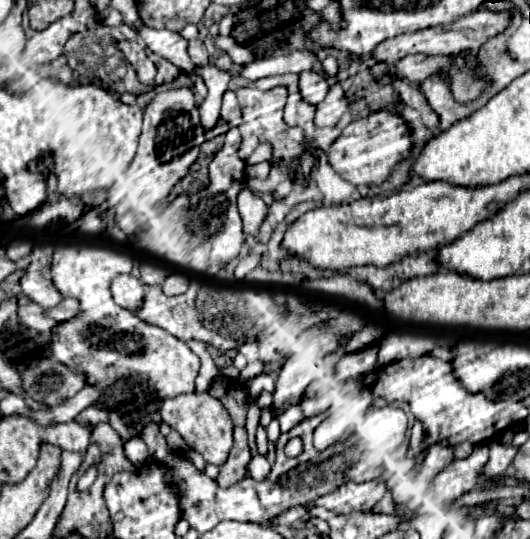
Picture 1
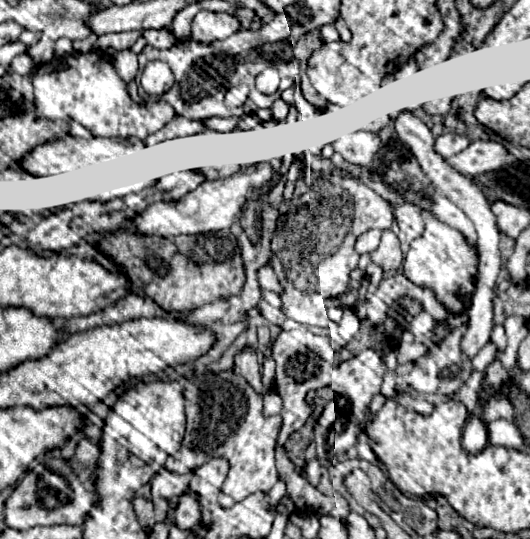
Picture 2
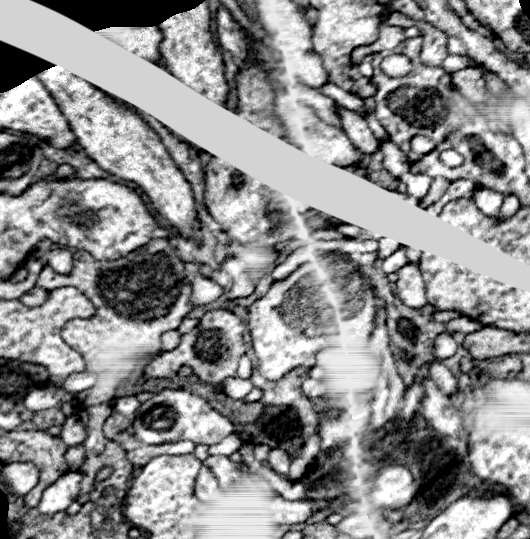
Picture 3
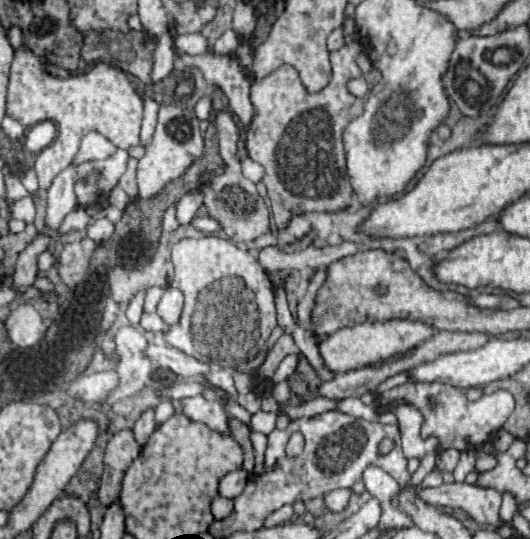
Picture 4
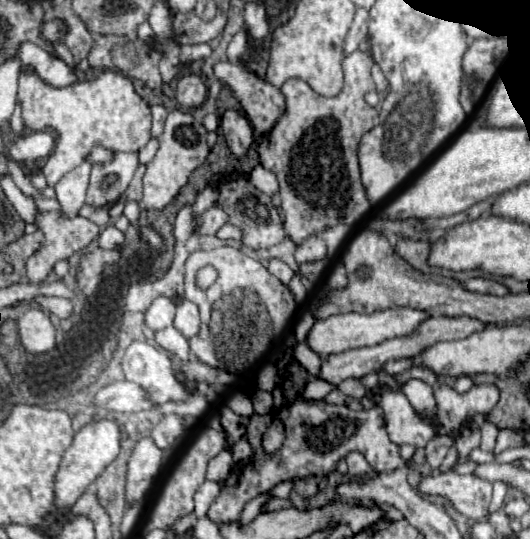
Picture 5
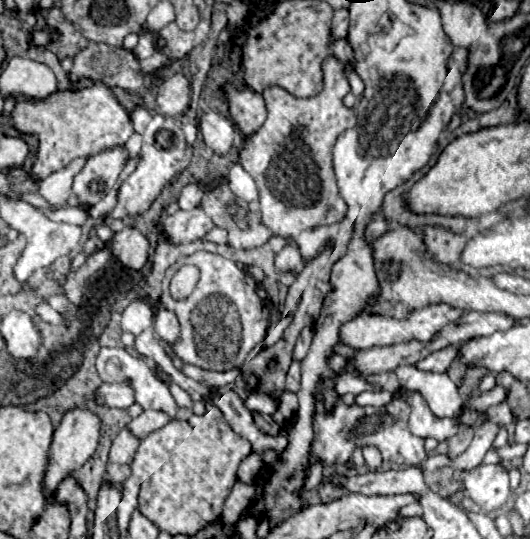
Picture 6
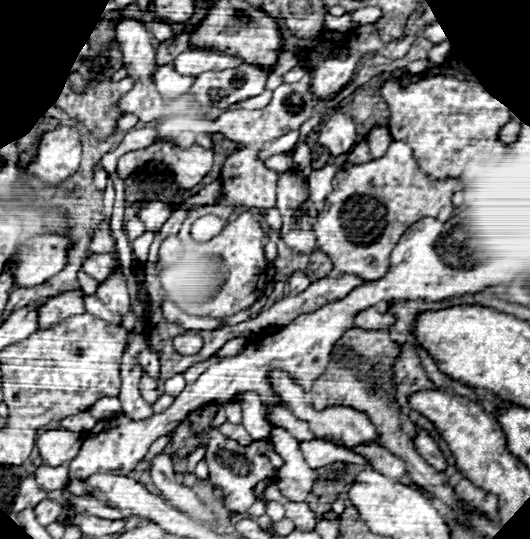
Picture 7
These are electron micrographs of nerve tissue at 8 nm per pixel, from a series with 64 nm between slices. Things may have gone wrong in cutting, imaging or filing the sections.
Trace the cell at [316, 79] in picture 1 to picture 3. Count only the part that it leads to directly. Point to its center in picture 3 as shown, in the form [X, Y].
[36, 296]

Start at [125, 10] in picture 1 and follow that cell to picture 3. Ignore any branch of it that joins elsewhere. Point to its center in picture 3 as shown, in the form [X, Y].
[58, 495]

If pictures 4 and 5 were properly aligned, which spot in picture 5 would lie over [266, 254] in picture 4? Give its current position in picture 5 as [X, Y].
[279, 264]

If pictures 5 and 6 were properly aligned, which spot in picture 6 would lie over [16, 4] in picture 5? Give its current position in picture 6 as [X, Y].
[2, 13]

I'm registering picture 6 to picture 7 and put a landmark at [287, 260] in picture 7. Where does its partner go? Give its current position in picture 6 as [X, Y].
[265, 260]

